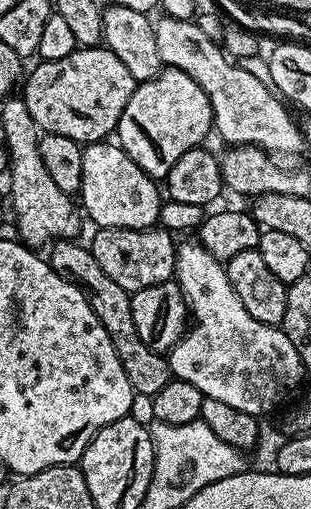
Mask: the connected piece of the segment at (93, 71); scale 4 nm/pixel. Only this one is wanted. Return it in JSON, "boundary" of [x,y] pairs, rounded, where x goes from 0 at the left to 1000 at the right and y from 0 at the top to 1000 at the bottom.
{"boundary":[[[254,92],[232,108],[206,108],[206,116],[164,120],[125,118],[109,138],[77,151],[84,177],[64,187],[90,202],[90,226],[116,234],[125,255],[138,263],[177,261],[254,281],[299,281],[344,275],[376,255],[386,226],[399,226],[399,210],[412,210],[412,194],[424,194],[424,179],[437,161],[424,155],[412,132],[360,108],[338,92]]]}

